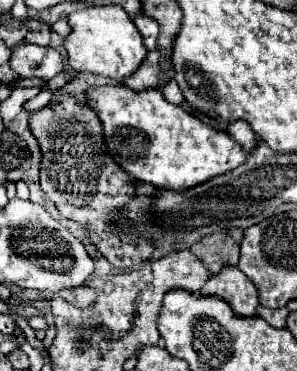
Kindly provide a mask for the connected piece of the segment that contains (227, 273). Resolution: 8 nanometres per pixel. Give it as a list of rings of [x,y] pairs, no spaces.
[[[223,267],[221,273],[209,279],[199,293],[225,299],[239,317],[251,317],[259,305],[257,287],[249,283],[249,279],[237,267]]]

